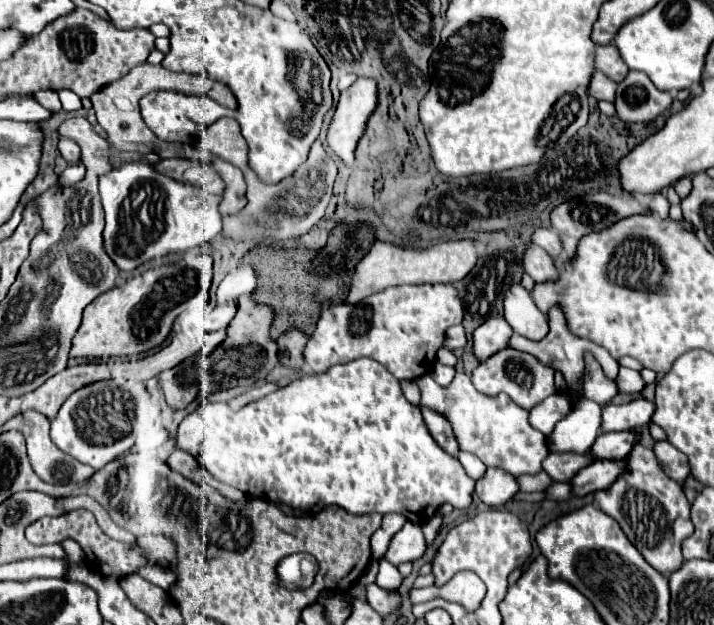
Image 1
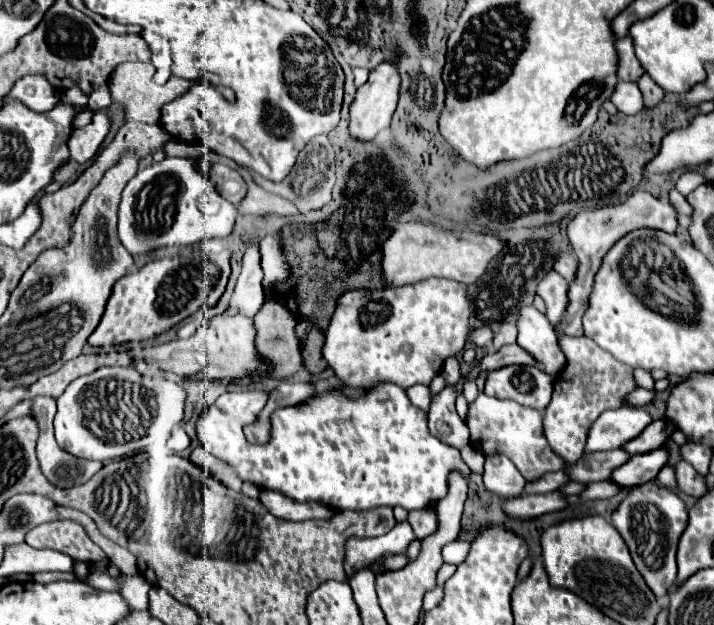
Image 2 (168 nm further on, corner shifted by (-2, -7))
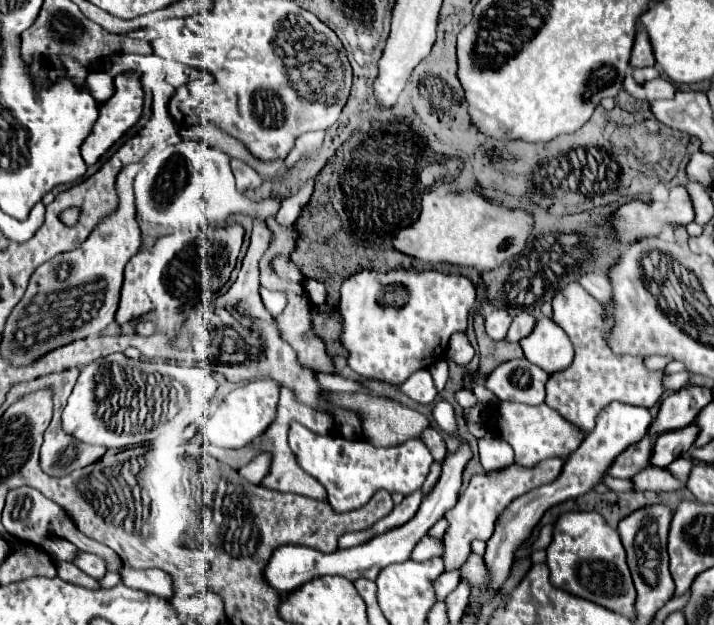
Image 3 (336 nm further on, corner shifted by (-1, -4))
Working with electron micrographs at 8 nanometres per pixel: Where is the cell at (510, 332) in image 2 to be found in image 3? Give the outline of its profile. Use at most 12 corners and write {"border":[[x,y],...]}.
{"border":[[519,313],[507,341],[521,341],[535,329],[535,317]]}

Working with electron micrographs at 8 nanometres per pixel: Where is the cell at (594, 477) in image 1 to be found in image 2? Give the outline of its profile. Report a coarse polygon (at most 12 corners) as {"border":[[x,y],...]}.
{"border":[[666,448],[632,456],[608,480],[620,488],[656,478]]}

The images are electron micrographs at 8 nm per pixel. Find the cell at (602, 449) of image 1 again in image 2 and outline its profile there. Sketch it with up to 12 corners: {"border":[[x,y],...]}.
{"border":[[664,418],[652,422],[622,450],[630,456],[652,452],[664,444],[674,426]]}

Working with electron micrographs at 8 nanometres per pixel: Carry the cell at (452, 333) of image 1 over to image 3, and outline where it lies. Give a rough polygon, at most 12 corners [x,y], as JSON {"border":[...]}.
{"border":[[505,309],[485,319],[491,339],[505,339],[511,321]]}

